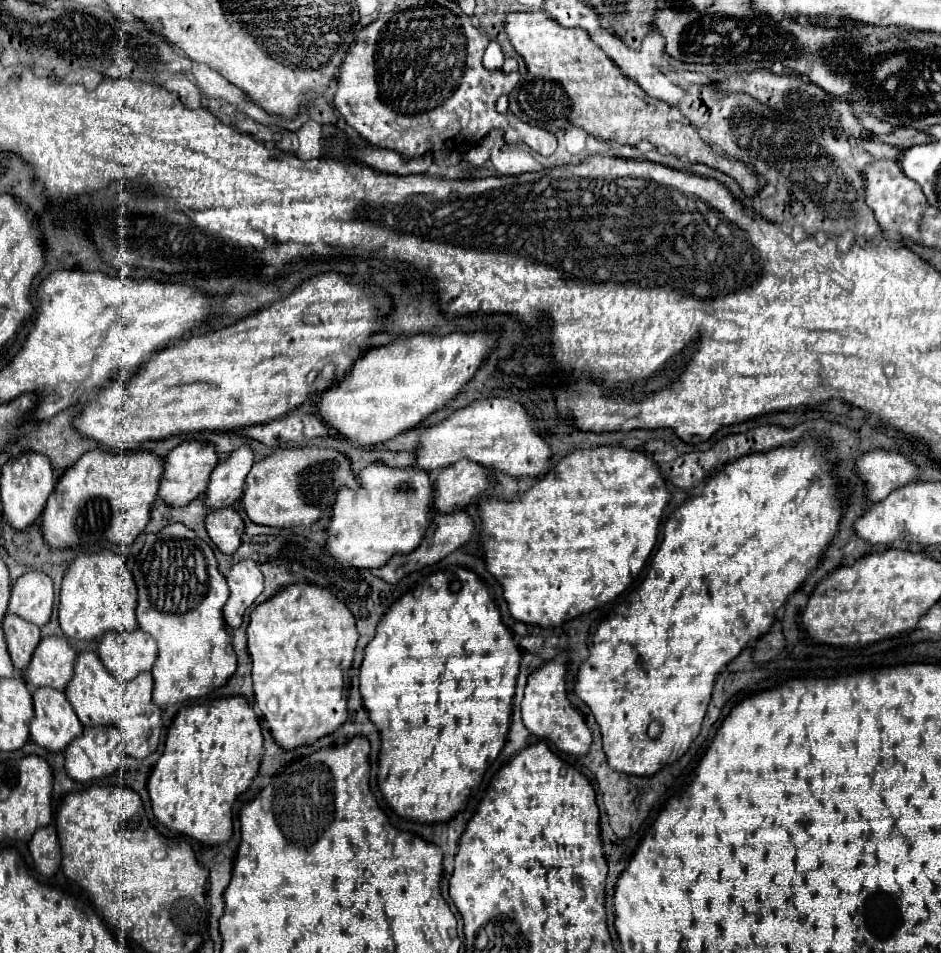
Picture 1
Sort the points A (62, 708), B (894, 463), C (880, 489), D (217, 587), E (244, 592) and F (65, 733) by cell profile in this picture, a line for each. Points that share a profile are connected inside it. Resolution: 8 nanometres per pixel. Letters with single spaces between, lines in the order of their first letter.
A F
B C
D
E

